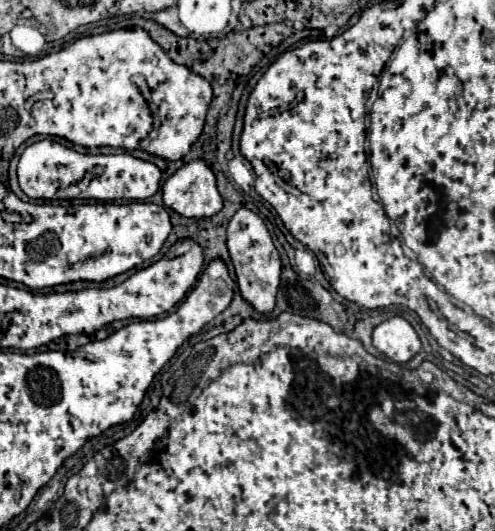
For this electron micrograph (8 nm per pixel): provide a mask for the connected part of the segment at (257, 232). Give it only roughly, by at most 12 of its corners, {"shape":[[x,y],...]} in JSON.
{"shape":[[240,208],[228,224],[238,288],[270,312],[280,256],[266,224]]}

